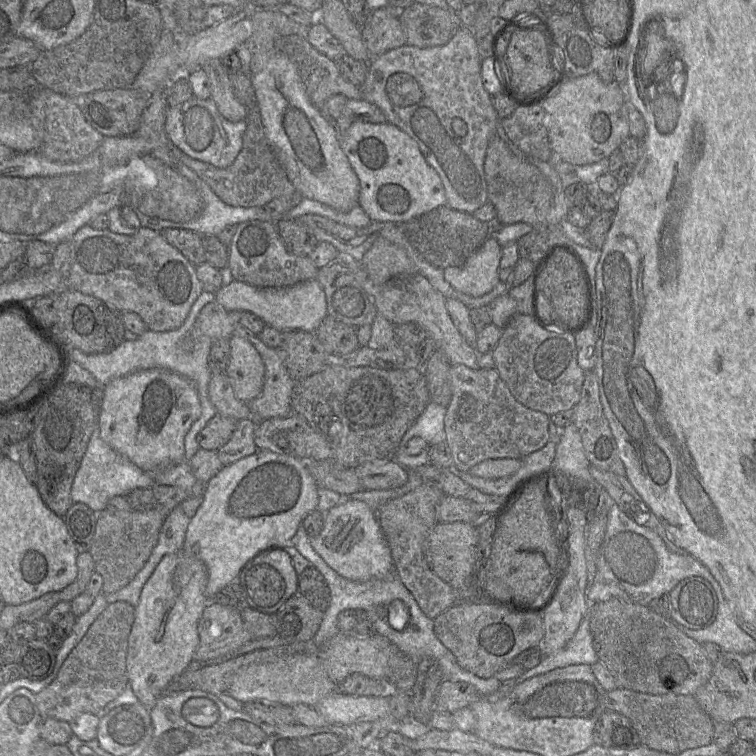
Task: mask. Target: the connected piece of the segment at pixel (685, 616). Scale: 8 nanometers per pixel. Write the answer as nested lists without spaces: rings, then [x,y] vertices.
[[[700,576],[683,579],[669,592],[669,596],[669,618],[675,625],[701,629],[716,618],[716,592],[710,582]]]

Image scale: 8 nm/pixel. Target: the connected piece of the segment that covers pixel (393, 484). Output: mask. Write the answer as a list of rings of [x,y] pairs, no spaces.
[[[394,459],[367,462],[355,468],[362,488],[367,490],[389,490],[406,484],[408,470]]]

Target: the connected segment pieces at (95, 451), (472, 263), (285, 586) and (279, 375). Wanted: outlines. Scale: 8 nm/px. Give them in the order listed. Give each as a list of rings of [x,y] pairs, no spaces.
[[[97,428],[90,438],[81,464],[75,474],[71,487],[71,499],[73,503],[84,503],[94,511],[103,511],[111,498],[126,496],[135,489],[153,488],[154,485],[153,476],[111,448],[102,440],[99,428]]]
[[[491,235],[459,267],[447,267],[445,280],[457,291],[478,297],[489,293],[500,282],[499,263],[502,247]]]
[[[272,548],[250,560],[238,577],[249,608],[265,614],[276,614],[294,595],[298,595],[298,580],[291,557],[283,548]]]
[[[241,326],[234,333],[246,337],[259,352],[264,363],[264,382],[261,393],[248,403],[251,417],[256,422],[285,418],[292,414],[291,395],[296,381],[290,376],[286,366],[286,352],[271,348],[258,336]]]

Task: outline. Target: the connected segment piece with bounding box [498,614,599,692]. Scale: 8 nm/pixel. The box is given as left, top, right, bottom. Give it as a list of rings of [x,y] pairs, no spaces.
[[[586,614],[582,619],[576,633],[568,644],[561,650],[545,654],[541,662],[513,679],[501,683],[499,692],[508,692],[517,684],[534,676],[544,674],[556,668],[563,668],[574,664],[592,665],[599,661],[598,655],[593,647],[593,637],[590,628],[590,616]]]

